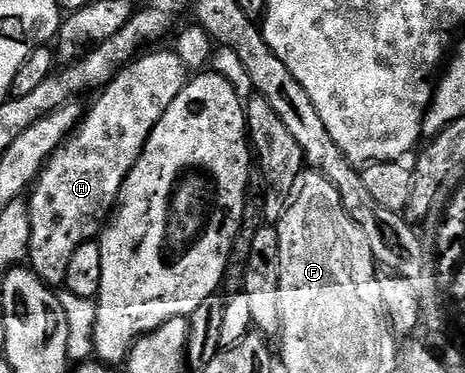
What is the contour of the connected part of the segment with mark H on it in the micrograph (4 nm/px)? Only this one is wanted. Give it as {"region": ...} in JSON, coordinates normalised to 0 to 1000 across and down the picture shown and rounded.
{"region":[[[368,131],[335,134],[329,145],[318,142],[320,139],[303,142],[290,161],[277,166],[230,231],[213,244],[211,260],[215,260],[215,265],[200,279],[198,295],[194,284],[194,292],[183,303],[172,335],[163,340],[144,383],[125,394],[125,399],[112,410],[112,421],[95,437],[95,450],[86,458],[84,477],[80,477],[65,501],[65,517],[58,523],[56,539],[60,544],[62,590],[69,609],[65,611],[65,643],[56,702],[69,727],[90,748],[101,767],[114,772],[135,769],[138,753],[142,751],[142,718],[151,718],[151,694],[159,689],[159,676],[168,665],[176,665],[176,654],[200,646],[200,641],[222,619],[228,603],[228,587],[243,571],[245,555],[256,534],[258,507],[271,483],[271,472],[284,458],[288,440],[305,418],[314,375],[323,375],[323,354],[331,354],[331,343],[340,332],[340,322],[348,322],[357,290],[366,290],[366,279],[374,279],[378,260],[396,244],[398,231],[402,231],[409,217],[409,190],[396,180],[391,161],[383,161],[383,150]]]}

